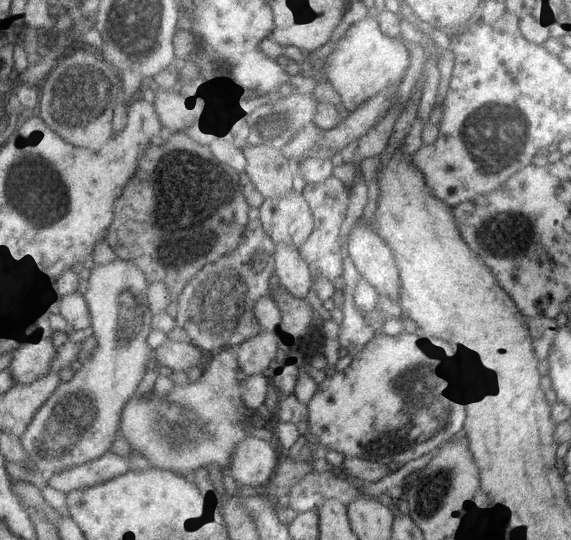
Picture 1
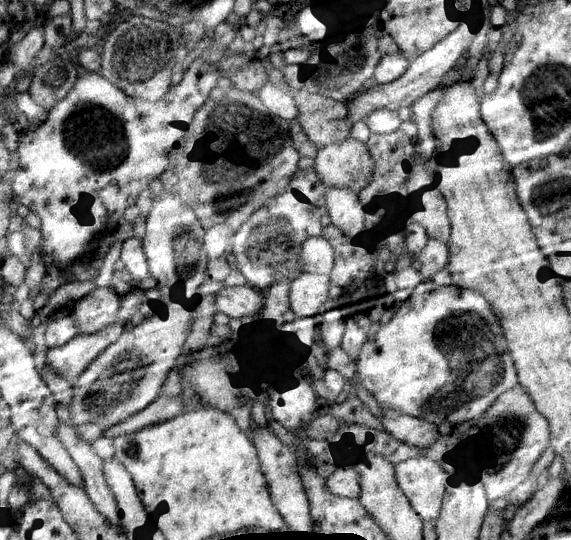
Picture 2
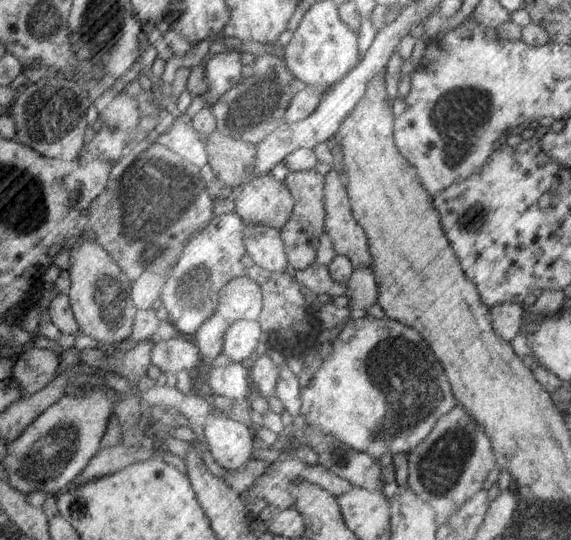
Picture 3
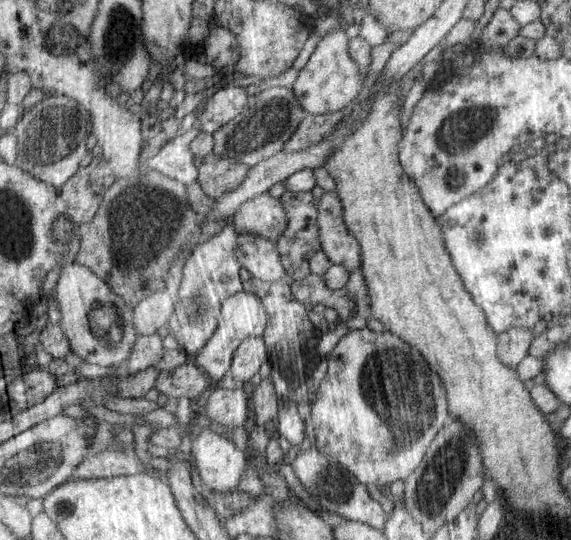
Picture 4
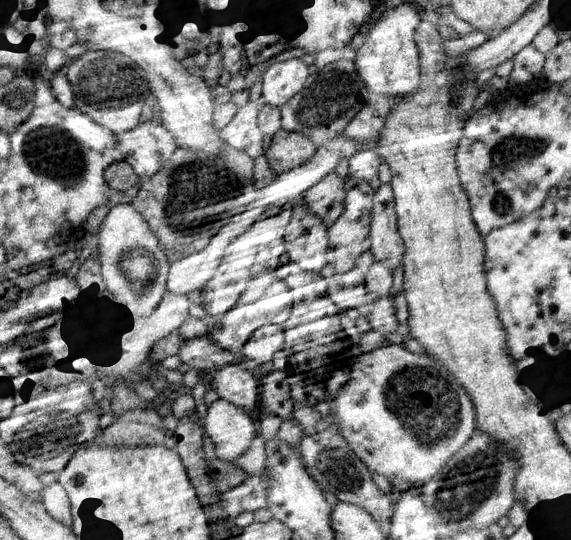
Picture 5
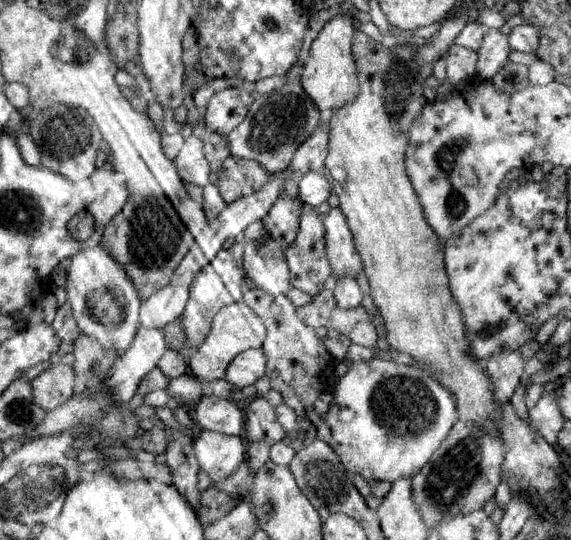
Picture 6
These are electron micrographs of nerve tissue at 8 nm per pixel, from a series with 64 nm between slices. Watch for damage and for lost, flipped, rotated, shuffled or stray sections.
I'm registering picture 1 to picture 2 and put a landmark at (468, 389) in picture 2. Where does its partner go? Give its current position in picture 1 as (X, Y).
(415, 432)

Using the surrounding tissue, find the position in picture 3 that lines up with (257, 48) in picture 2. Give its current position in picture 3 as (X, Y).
(165, 100)

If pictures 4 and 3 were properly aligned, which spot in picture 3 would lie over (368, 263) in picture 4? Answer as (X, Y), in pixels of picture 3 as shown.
(371, 249)

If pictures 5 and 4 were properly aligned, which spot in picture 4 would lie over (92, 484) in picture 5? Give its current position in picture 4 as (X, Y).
(79, 508)

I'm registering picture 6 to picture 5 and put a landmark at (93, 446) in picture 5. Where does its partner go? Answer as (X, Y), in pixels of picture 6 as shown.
(85, 492)

